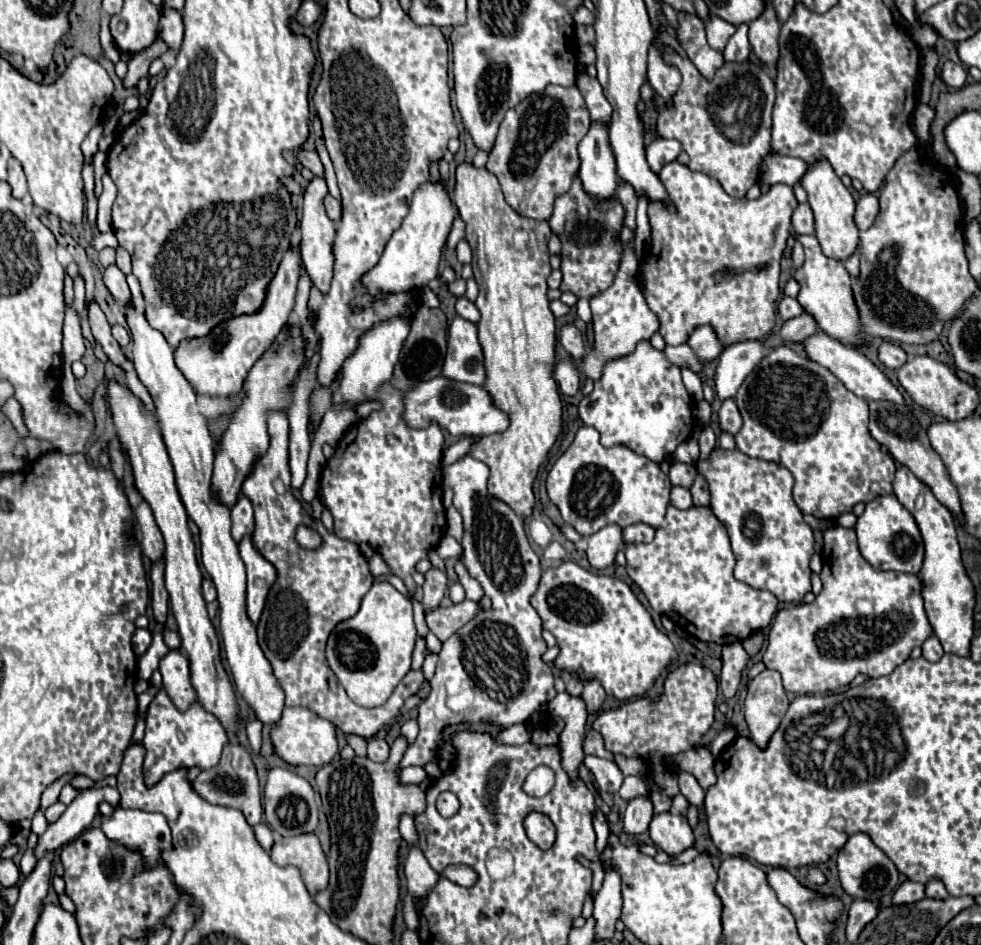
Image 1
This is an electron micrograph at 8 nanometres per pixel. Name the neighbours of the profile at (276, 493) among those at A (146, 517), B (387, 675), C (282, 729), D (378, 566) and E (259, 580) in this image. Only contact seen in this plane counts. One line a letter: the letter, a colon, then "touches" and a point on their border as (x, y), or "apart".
A: apart
B: touches (336, 675)
C: touches (318, 715)
D: touches (368, 569)
E: touches (274, 580)

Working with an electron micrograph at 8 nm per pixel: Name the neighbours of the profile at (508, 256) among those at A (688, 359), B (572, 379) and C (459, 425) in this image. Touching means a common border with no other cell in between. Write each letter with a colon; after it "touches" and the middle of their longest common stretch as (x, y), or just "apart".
A: apart
B: touches (555, 381)
C: touches (500, 409)

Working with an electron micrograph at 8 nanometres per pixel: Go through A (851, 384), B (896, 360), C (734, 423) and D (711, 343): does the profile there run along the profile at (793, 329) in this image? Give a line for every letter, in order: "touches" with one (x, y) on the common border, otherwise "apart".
A: touches (808, 337)
B: apart
C: apart
D: apart

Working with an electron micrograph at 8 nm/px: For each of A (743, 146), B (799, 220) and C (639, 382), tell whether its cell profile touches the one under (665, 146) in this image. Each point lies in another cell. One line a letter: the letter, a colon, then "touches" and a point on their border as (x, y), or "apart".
A: touches (674, 139)
B: apart
C: apart

